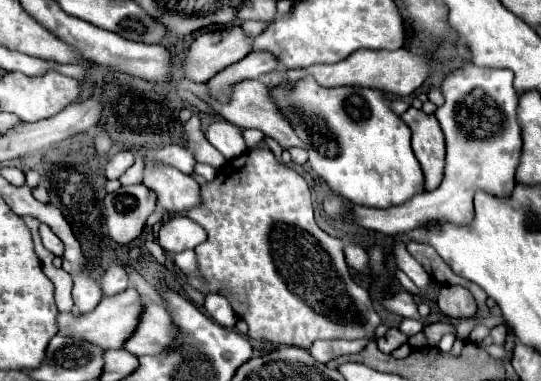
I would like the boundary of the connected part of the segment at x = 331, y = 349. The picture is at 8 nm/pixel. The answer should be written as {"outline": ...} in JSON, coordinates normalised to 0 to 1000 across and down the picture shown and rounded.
{"outline":[[[584,892],[569,924],[603,955],[632,929],[662,929],[677,903],[680,892]]]}

